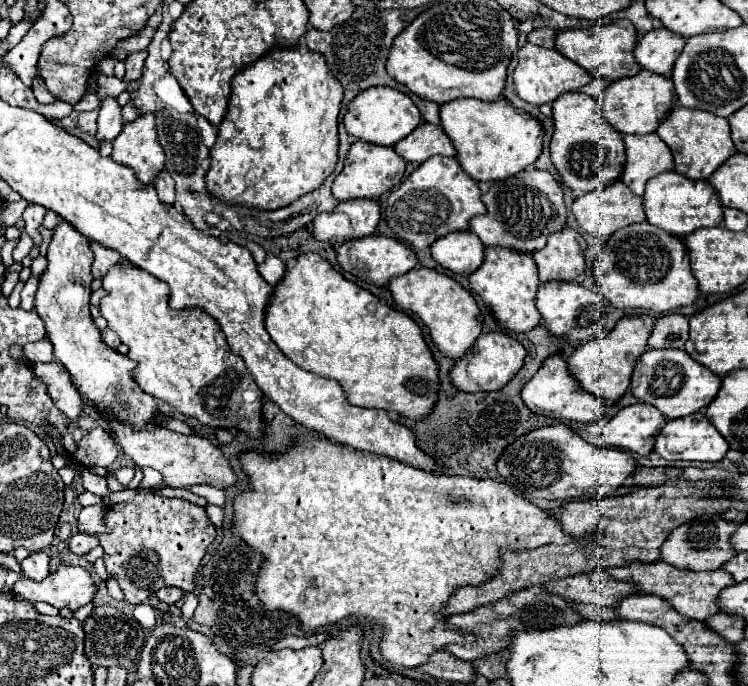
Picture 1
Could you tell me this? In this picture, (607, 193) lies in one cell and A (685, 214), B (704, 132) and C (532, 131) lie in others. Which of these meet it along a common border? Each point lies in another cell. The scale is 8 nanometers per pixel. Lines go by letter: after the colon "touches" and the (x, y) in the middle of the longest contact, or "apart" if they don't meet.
A: touches (643, 208)
B: apart
C: apart

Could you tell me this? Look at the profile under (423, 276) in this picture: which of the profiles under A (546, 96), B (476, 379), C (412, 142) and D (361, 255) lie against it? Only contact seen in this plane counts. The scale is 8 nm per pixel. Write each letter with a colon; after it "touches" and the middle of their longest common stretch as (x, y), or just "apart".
A: apart
B: touches (471, 347)
C: apart
D: touches (401, 274)

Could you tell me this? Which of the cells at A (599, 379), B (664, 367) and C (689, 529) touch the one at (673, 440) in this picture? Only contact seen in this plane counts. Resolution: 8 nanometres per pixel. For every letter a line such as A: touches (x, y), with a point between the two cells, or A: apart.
A: apart
B: touches (685, 416)
C: apart

